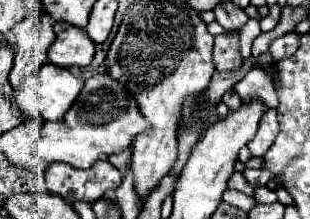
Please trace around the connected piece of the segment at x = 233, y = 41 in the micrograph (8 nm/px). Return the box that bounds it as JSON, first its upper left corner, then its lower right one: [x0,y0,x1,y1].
[214,29,242,71]

